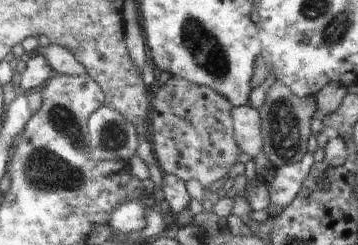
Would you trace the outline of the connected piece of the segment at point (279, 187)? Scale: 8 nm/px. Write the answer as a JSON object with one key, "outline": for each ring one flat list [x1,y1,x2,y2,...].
{"outline":[[307,154,298,163,279,167,275,170,274,180,266,182,270,206,264,211,270,217,282,214,287,205,299,194,301,186,305,182,305,176,309,174,309,170,314,164,313,158,313,154]]}

